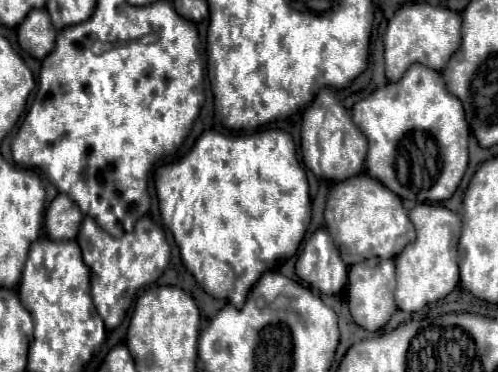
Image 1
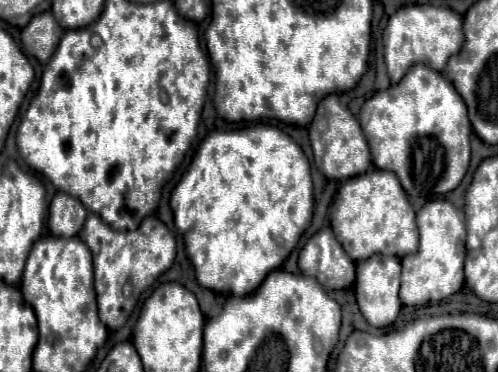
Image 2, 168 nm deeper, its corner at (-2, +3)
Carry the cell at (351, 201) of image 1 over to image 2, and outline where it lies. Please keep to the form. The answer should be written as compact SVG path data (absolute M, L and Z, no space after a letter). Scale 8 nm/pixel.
M370 170L344 180L330 208L330 224L344 252L356 262L366 260L374 254L402 258L408 252L416 252L418 232L414 210L408 202L406 192L400 188L400 182L396 180L396 176L392 176L392 172Z

